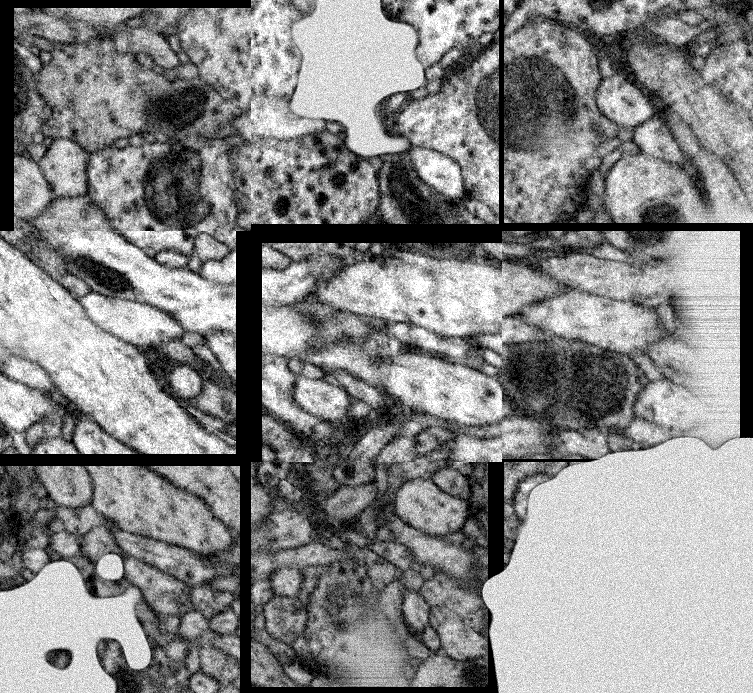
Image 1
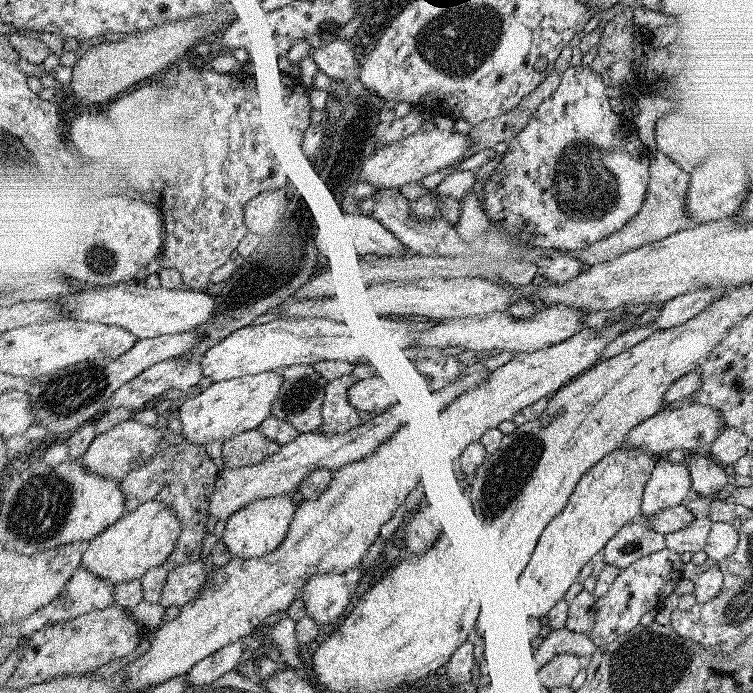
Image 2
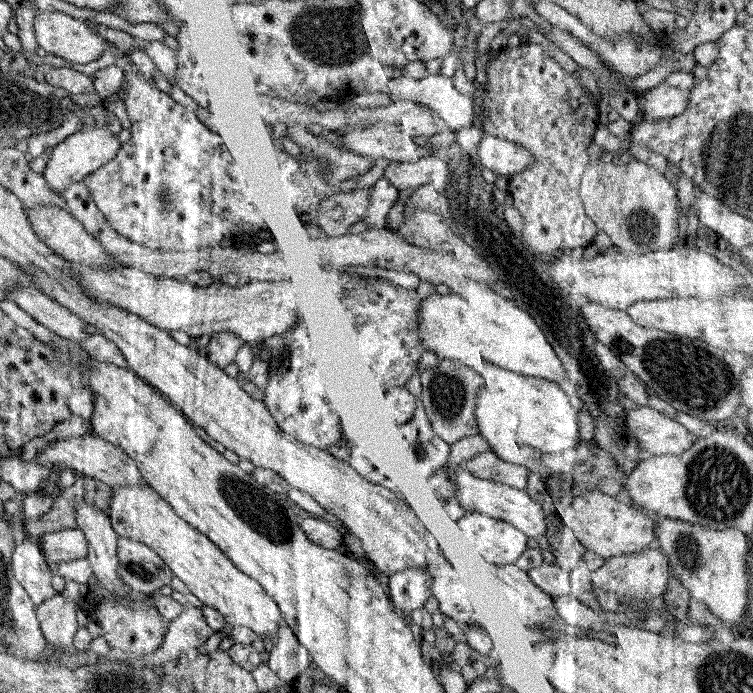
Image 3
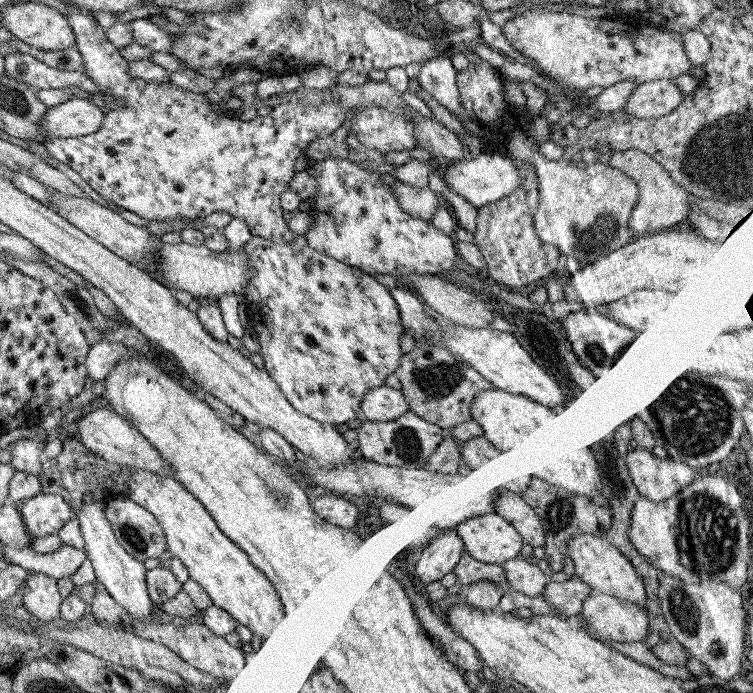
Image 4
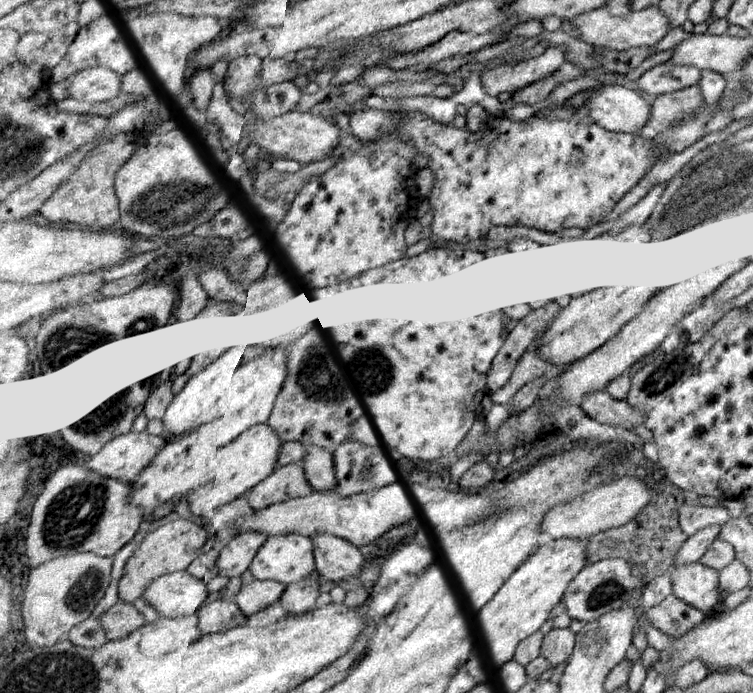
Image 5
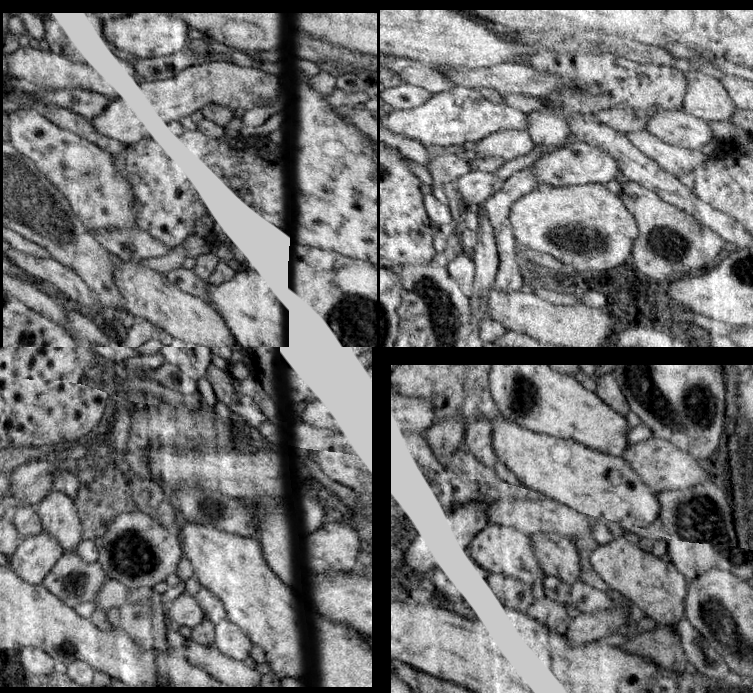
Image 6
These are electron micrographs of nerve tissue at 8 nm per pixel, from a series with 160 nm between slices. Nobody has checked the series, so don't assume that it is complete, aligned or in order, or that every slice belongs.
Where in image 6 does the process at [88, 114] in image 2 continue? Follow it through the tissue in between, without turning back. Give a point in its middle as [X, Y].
[681, 129]

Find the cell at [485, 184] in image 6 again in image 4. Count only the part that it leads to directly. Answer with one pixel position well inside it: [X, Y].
[423, 203]

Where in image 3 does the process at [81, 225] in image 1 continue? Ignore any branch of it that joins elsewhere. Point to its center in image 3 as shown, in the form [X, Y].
[378, 249]

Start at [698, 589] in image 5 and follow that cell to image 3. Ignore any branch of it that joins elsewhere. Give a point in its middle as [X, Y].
[63, 547]

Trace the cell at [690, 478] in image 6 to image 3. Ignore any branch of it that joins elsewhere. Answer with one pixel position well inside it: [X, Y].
[658, 435]

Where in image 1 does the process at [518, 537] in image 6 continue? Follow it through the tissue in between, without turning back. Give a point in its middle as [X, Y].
[419, 503]

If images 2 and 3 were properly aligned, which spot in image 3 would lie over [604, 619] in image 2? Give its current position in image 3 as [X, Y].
[166, 635]

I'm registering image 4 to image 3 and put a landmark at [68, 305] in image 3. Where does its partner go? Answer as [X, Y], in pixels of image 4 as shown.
[87, 269]

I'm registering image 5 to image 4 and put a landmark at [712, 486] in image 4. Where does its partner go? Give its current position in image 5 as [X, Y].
[74, 469]

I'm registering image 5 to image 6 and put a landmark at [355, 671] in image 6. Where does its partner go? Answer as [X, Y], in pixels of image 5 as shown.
[385, 687]

